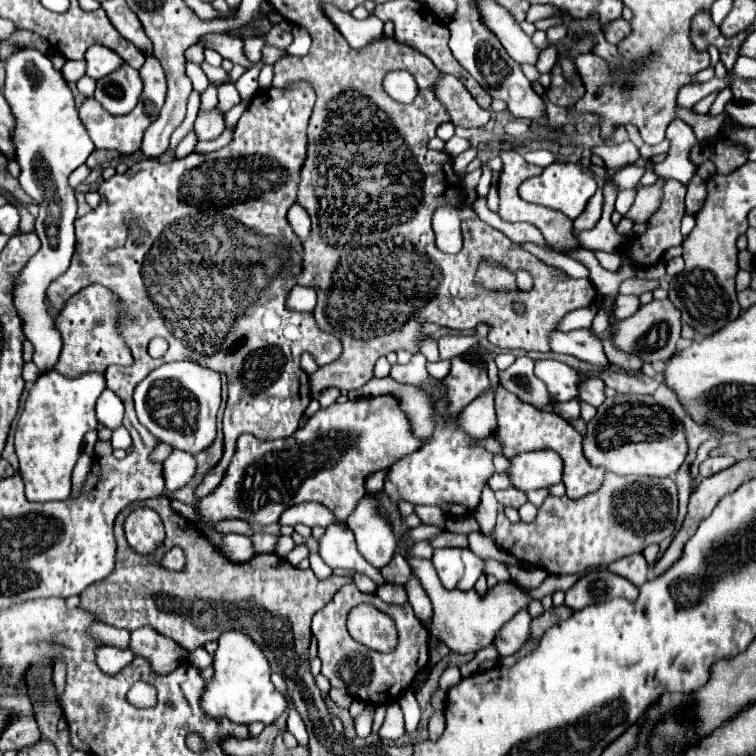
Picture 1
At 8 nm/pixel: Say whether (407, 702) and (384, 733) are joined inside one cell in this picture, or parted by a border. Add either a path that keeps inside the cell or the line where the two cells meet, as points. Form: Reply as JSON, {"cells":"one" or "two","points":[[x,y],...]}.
{"cells":"two","points":[[398,701],[398,704],[400,705],[400,708],[402,709],[404,715],[406,732]]}

